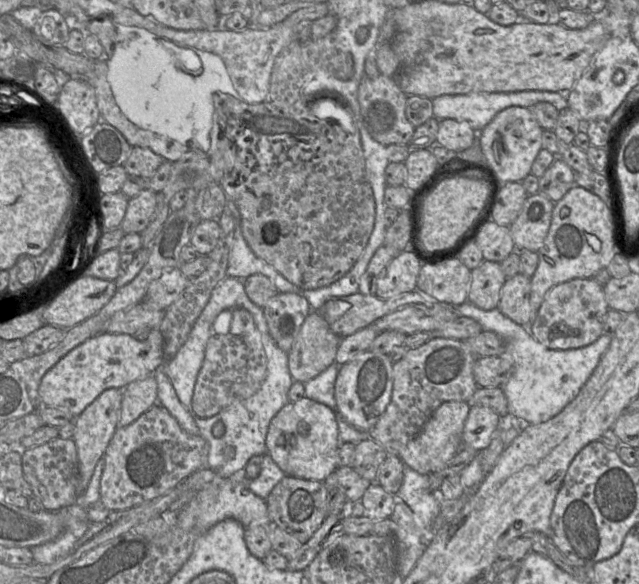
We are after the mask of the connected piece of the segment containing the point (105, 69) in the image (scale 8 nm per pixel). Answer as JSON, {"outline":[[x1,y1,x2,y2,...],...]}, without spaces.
{"outline":[[116,24,116,31,117,45,112,57,94,60,95,69,85,79,95,92,101,120,117,129,131,147,148,148,163,161,174,163,188,150,208,155,214,113,212,94,221,91,241,99,223,59,193,47,176,44,162,46,162,38,143,28]]}

